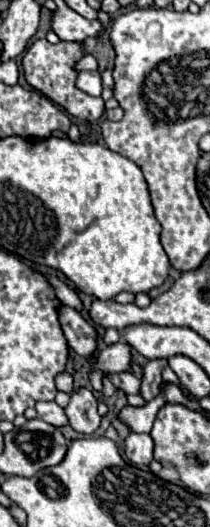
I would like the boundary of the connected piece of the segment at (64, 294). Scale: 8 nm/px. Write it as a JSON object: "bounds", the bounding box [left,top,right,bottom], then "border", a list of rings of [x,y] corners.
{"bounds":[50,276,82,311],"border":[[[52,276],[50,282],[54,284],[56,294],[58,294],[58,298],[60,298],[64,304],[76,309],[77,311],[82,310],[82,302],[74,290],[64,282],[60,281],[56,276]]]}

